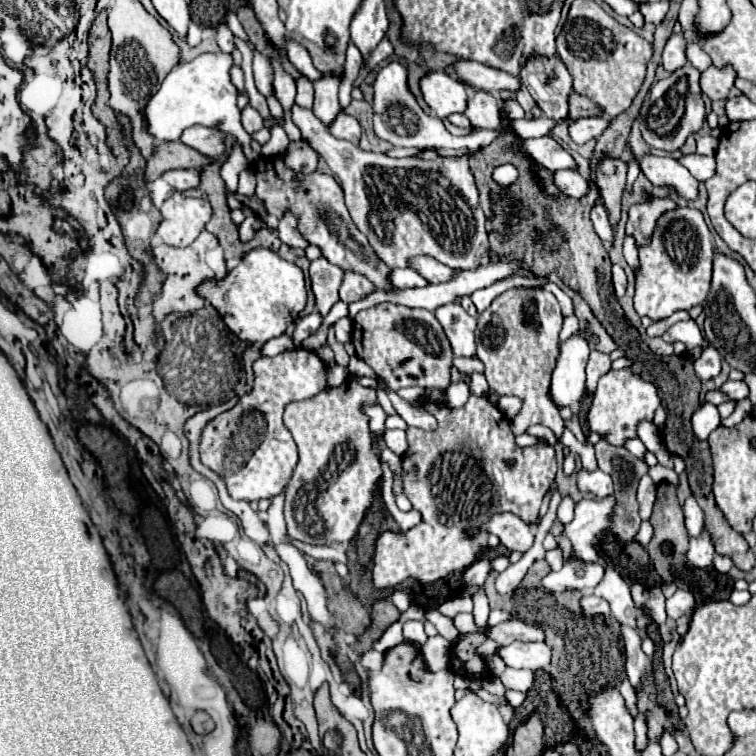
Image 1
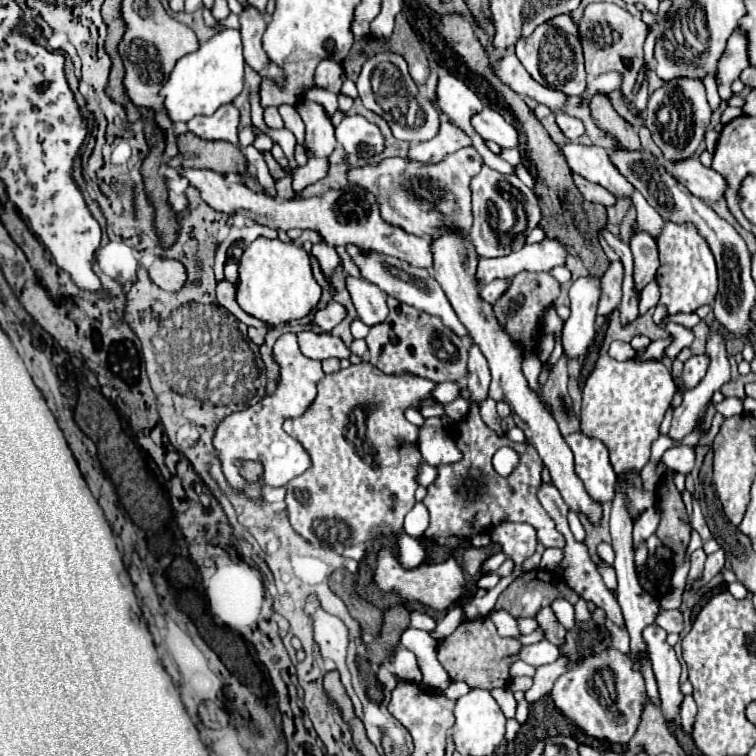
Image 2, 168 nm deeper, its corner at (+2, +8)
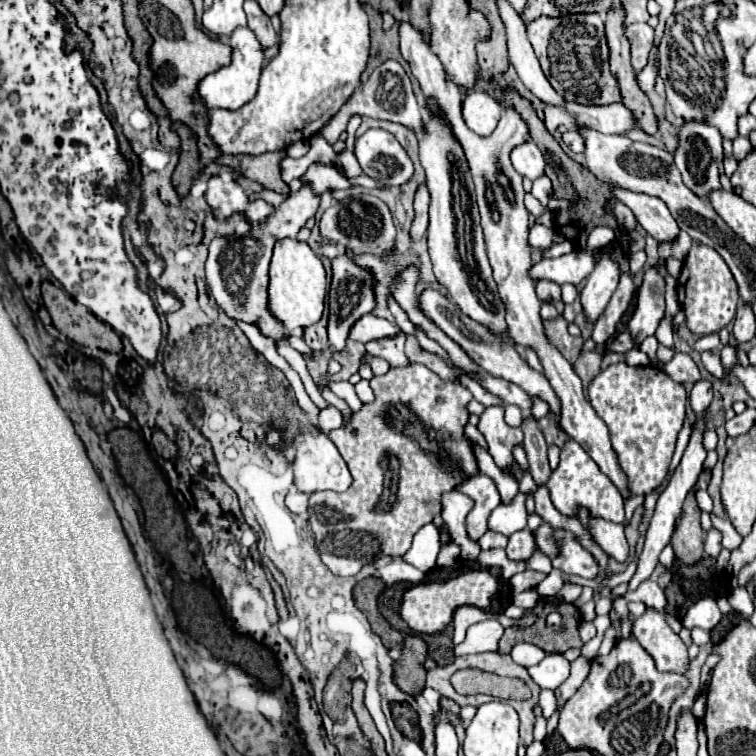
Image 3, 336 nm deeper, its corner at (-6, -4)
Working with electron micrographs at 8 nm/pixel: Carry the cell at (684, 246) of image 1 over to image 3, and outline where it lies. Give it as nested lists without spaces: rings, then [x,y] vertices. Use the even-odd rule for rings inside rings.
[[[692,242],[684,258],[684,266],[680,272],[680,282],[678,282],[678,298],[686,314],[686,326],[696,336],[712,334],[720,330],[722,326],[726,326],[734,318],[738,300],[740,300],[734,276],[728,270],[726,262],[720,258],[720,254],[714,248],[708,248],[698,242]]]

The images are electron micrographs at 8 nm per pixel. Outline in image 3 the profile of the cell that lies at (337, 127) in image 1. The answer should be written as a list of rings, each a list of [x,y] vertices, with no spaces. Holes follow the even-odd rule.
[[[368,130],[356,138],[354,154],[362,172],[380,184],[400,186],[408,182],[414,172],[412,160],[398,140],[386,130]]]

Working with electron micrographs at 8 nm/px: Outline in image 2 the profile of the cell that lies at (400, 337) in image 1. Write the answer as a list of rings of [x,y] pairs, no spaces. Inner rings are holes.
[[[392,296],[388,300],[388,320],[378,324],[366,336],[368,342],[368,362],[376,364],[382,372],[416,372],[416,376],[424,376],[436,382],[460,382],[468,376],[468,344],[460,340],[454,332],[444,328],[442,320],[436,316],[428,316]]]

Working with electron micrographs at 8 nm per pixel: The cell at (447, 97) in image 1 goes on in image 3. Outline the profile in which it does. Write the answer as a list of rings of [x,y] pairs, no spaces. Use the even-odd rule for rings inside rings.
[[[468,92],[462,100],[462,116],[466,126],[478,135],[490,135],[502,114],[502,106],[486,92]]]

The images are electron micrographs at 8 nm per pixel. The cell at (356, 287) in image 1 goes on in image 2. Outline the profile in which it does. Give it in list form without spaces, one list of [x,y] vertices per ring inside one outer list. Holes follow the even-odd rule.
[[[348,276],[348,290],[352,294],[358,316],[366,326],[372,328],[376,324],[382,324],[388,318],[386,294],[376,284],[366,282],[362,278]]]

